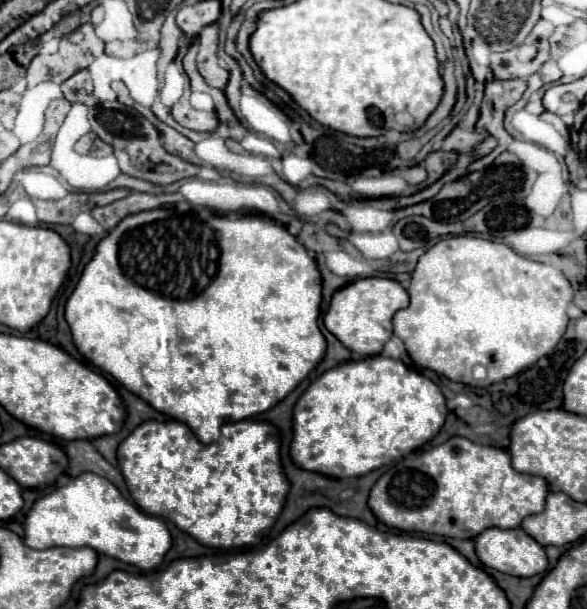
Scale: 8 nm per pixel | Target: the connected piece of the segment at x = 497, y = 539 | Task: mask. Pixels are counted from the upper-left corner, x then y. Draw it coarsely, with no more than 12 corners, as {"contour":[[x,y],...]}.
{"contour":[[521,527],[475,537],[483,565],[533,577],[549,565],[545,547]]}

